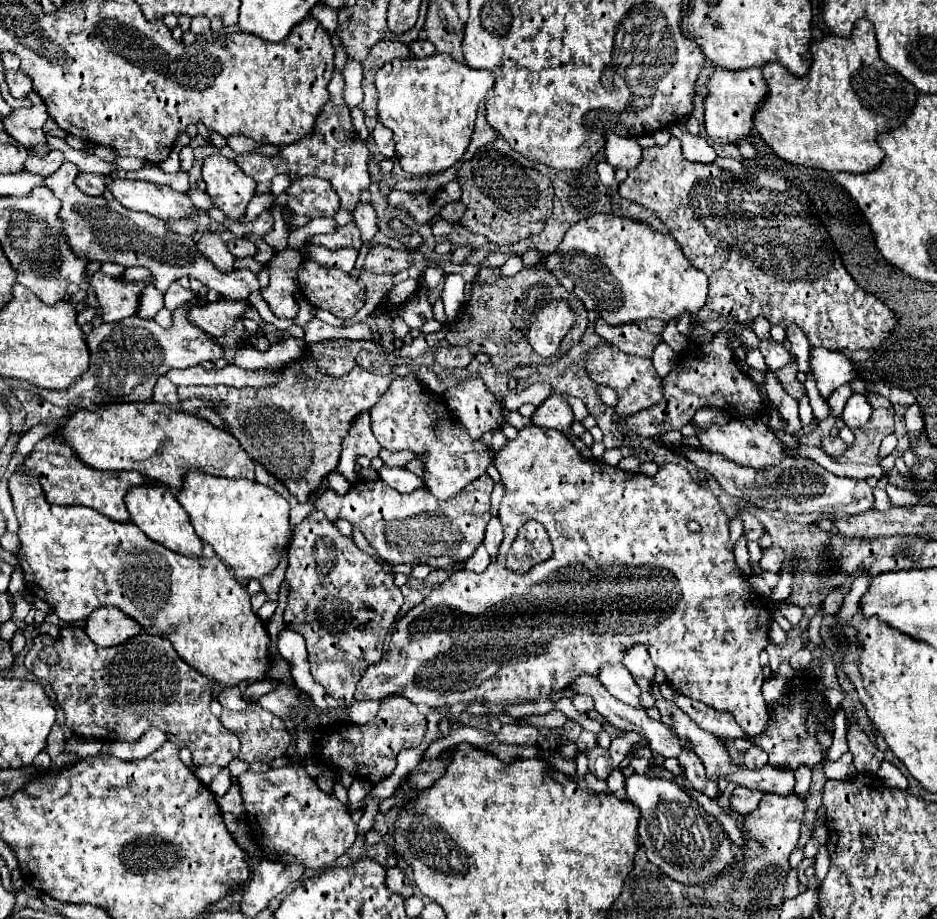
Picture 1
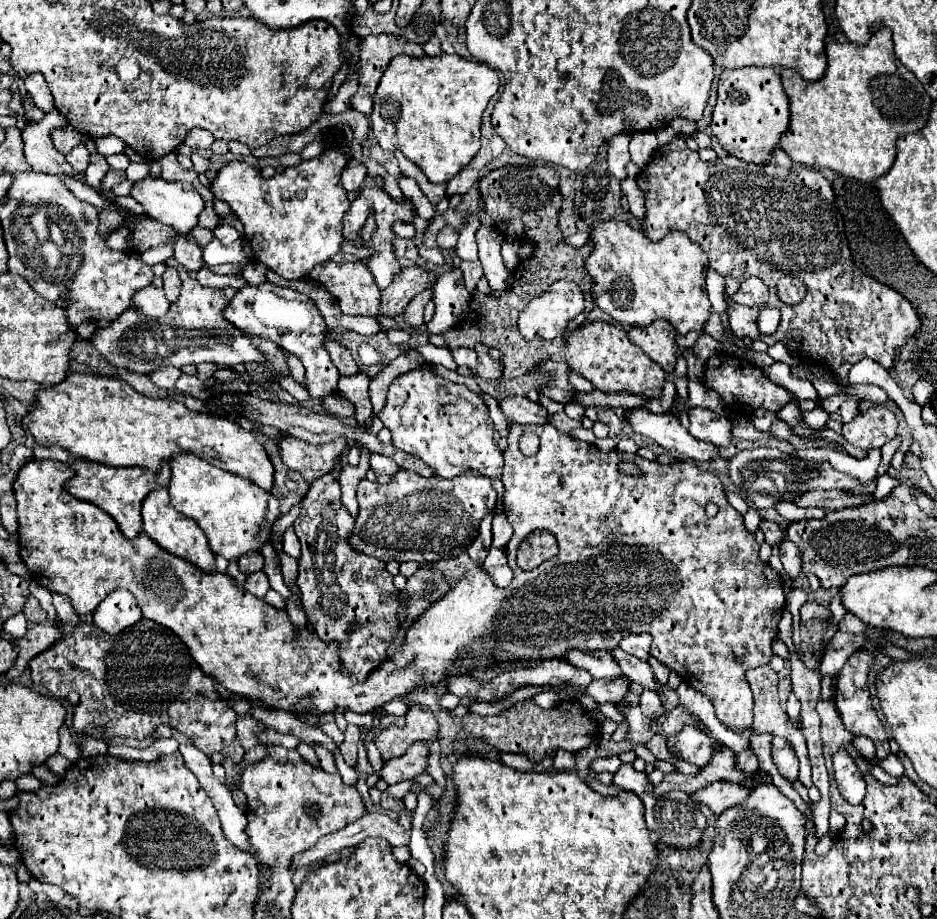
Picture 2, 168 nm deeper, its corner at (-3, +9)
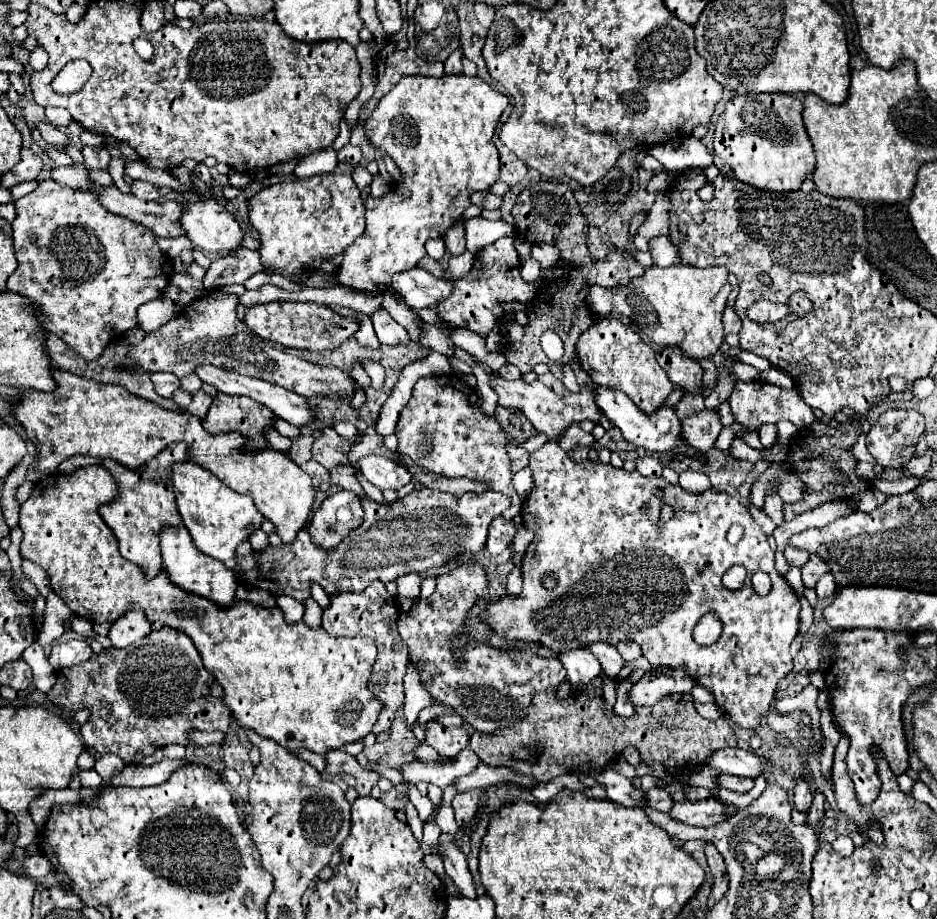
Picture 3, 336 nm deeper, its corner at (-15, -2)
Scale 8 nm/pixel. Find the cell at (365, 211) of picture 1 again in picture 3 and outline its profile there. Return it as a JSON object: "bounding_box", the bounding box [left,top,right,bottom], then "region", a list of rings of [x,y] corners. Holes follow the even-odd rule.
{"bounding_box":[352,165,372,189],"region":[[[358,165],[358,167],[352,171],[352,179],[354,179],[354,183],[356,183],[360,189],[366,189],[366,187],[370,185],[370,181],[372,181],[372,175],[368,173],[366,167]]]}

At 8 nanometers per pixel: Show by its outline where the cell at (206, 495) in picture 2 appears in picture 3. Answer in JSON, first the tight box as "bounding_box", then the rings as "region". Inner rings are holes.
{"bounding_box":[172,461,262,567],"region":[[[180,461],[172,465],[172,485],[182,523],[184,527],[188,527],[194,545],[202,553],[222,561],[226,567],[232,567],[236,545],[250,537],[250,517],[262,517],[256,511],[252,499],[246,499],[246,495],[232,491],[228,485],[216,479],[216,475],[192,461]]]}

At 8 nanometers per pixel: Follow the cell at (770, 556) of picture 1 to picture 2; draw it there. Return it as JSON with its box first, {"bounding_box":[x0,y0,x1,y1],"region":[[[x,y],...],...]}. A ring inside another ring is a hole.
{"bounding_box":[780,540,800,578],"region":[[[790,540],[780,542],[780,560],[784,564],[784,572],[792,578],[800,576],[800,552],[798,546]]]}

